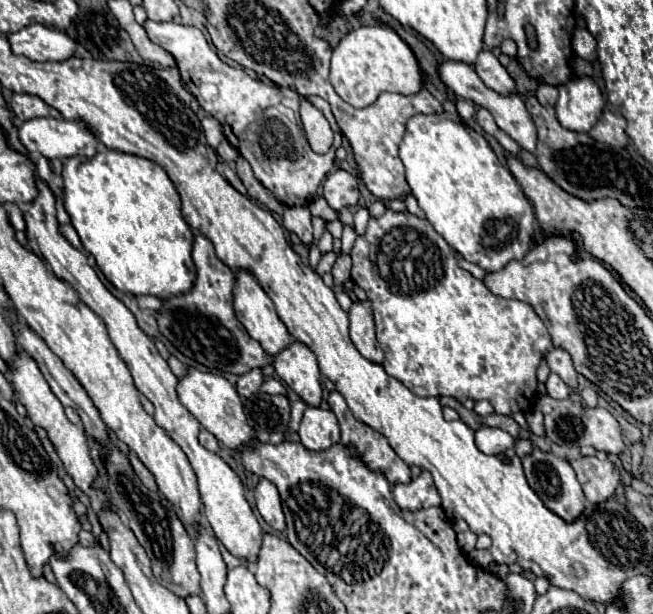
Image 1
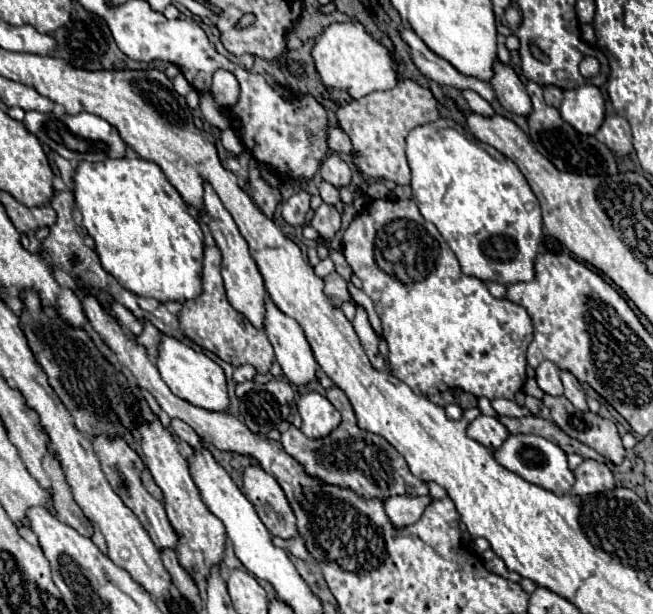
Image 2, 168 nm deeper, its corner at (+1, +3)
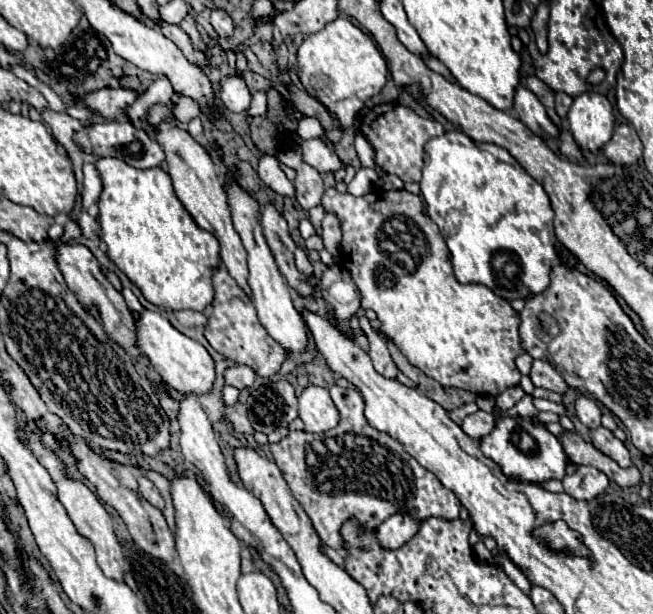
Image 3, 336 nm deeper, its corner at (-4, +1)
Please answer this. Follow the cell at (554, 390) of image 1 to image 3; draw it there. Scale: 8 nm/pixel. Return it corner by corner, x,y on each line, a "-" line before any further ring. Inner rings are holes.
533,360
529,378
531,378
531,382
533,382
535,386
553,390
553,392
557,392
557,394
565,394
565,392
569,390
567,384
563,382
563,378
555,372
555,368
553,368
549,362
543,362
543,360

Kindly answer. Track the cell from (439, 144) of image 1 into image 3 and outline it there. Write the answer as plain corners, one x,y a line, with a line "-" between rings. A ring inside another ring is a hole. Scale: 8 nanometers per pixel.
461,130
431,138
425,146
421,194
429,206
431,220
439,226
441,236
449,246
455,278
461,284
483,284
509,302
531,298
549,286
551,266
559,261
553,246
555,214
543,186
533,180
507,150
475,142

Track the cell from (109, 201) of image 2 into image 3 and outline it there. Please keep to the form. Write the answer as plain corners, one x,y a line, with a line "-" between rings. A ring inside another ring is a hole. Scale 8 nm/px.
99,158
97,170
103,178
103,192
99,198
99,224
103,242
107,242
107,256
127,274
127,278
143,292
143,296
161,308
197,310
203,312
213,302
211,276
219,268
219,242
213,234
201,230
191,214
175,196
171,178
161,168
139,170
119,158

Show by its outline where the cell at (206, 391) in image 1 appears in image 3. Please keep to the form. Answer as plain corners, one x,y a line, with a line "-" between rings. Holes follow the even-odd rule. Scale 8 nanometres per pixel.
143,310
135,320
135,338
141,354
149,360
153,370
163,378
163,382
177,392
195,392
197,396
209,392
215,380
215,364
209,352
197,342
181,334
173,324
159,312

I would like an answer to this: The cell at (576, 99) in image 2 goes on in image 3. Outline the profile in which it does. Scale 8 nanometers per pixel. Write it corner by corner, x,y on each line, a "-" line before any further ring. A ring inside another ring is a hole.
585,92
573,100
569,110
569,130
585,152
601,150
613,134
615,116
609,100
595,92

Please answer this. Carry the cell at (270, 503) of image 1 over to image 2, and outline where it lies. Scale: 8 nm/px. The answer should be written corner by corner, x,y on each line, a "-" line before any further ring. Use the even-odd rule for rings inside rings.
248,466
244,470
244,492
250,496
258,518
266,524
270,534
280,538
298,536
294,512
278,486
278,482
260,466

